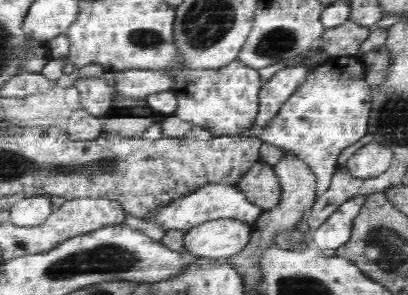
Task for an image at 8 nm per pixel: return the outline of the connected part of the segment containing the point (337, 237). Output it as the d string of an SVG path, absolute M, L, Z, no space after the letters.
M364 196L352 198L340 206L313 231L313 241L321 250L336 249L348 241L352 219L360 211Z

